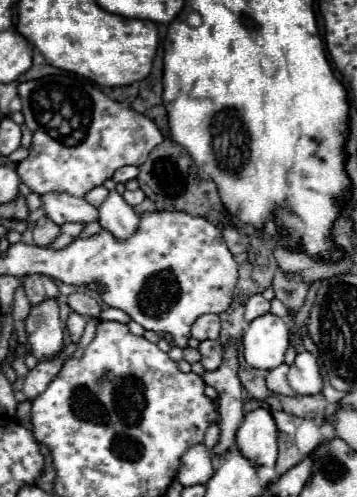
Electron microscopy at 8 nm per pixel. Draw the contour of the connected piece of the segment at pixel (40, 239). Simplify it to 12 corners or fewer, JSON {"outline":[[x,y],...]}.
{"outline":[[42,216],[34,228],[34,244],[48,246],[60,226]]}

